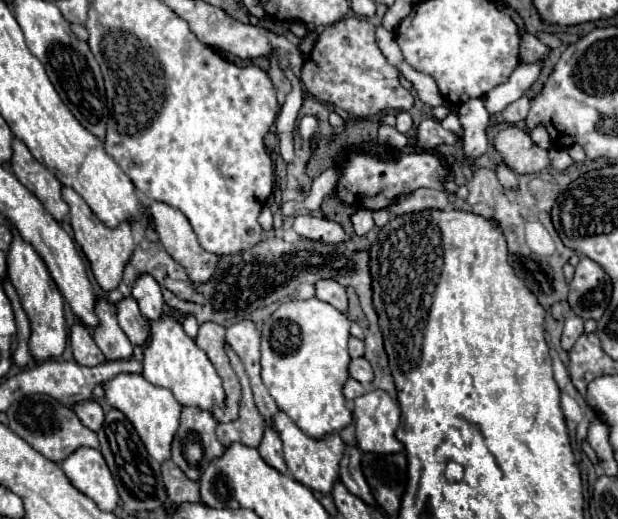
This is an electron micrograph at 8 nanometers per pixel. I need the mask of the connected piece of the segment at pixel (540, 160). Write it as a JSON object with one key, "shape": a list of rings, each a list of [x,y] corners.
{"shape":[[[510,125],[494,137],[494,149],[498,151],[504,165],[508,165],[516,175],[540,173],[548,169],[548,151],[532,143],[528,131]]]}

